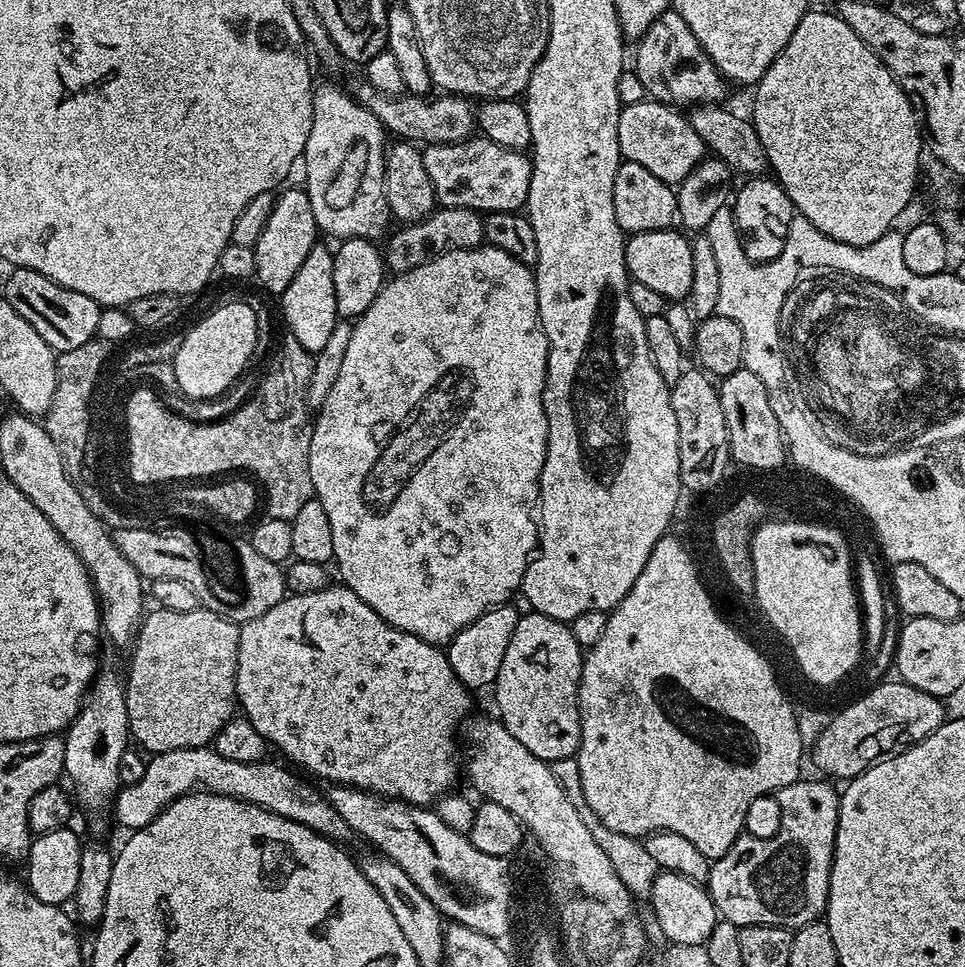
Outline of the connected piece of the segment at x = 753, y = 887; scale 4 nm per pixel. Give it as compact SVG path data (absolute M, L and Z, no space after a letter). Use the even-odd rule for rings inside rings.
M801 778L774 793L774 800L780 807L780 825L773 836L742 834L724 856L711 861L706 887L712 895L719 919L734 922L740 928L751 924L773 924L795 930L825 915L838 830L840 792L832 789L827 779L819 779Z

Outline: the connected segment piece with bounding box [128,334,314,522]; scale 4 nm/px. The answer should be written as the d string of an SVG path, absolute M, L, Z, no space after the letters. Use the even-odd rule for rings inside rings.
M291 334L285 335L280 345L275 345L276 357L252 397L241 408L236 408L225 420L213 424L195 424L176 412L171 412L148 388L137 387L130 394L131 407L128 420L132 432L132 472L136 480L164 479L167 476L185 476L207 472L208 475L232 474L235 468L245 468L262 485L263 495L268 495L267 515L292 521L294 514L314 498L310 482L310 438L313 421L308 406L308 379L314 370L314 356Z

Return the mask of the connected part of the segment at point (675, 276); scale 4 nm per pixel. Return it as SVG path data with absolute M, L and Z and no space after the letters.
M672 228L631 233L624 242L629 277L642 282L642 286L650 286L650 290L662 294L665 301L683 301L683 296L691 290L692 283L696 280L696 256L692 253L692 244L687 238L689 239L683 231Z

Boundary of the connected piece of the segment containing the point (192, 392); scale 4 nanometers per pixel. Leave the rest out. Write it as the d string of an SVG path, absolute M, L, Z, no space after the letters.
M246 302L224 304L214 309L185 334L172 360L177 386L196 400L222 395L243 374L248 359L253 359L255 344L255 314Z

